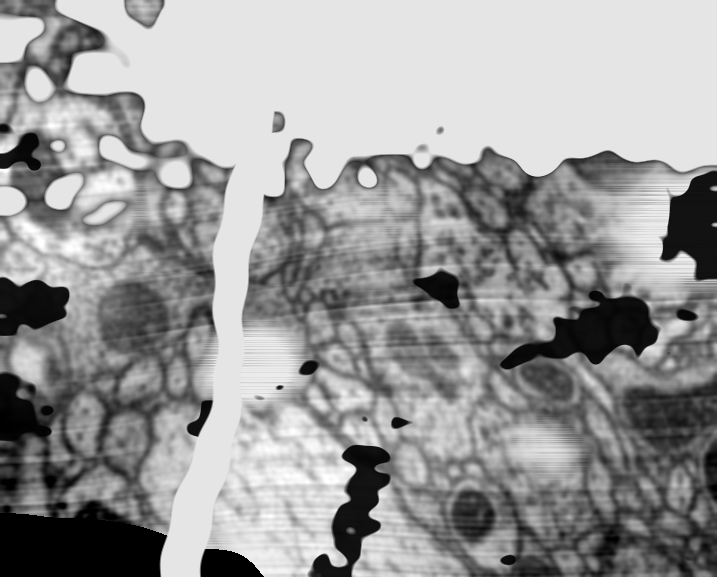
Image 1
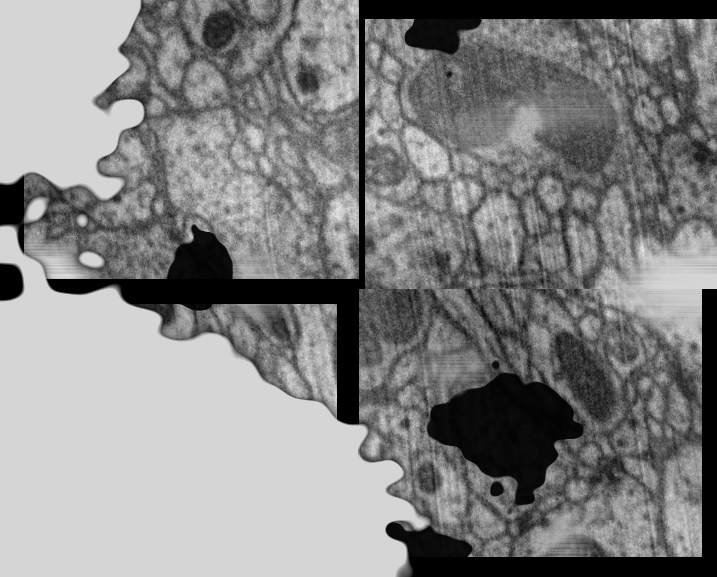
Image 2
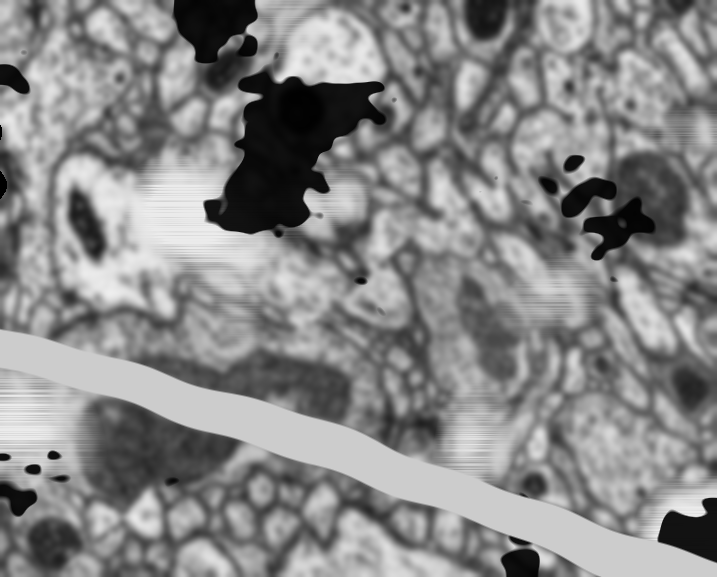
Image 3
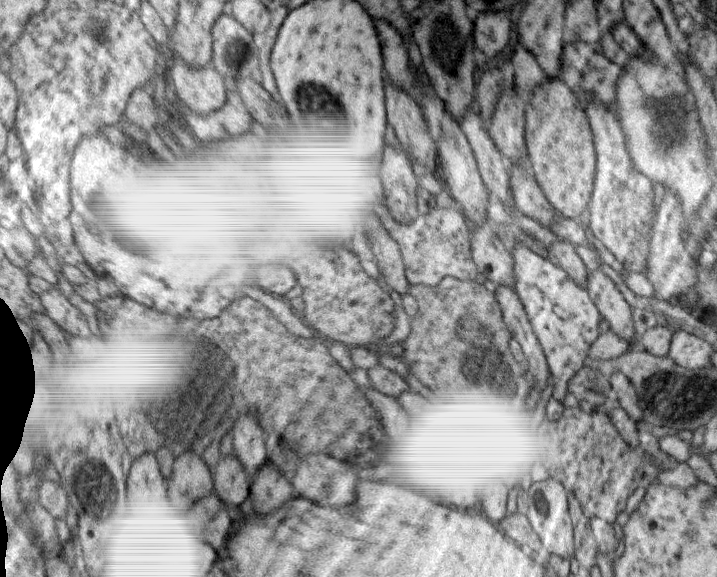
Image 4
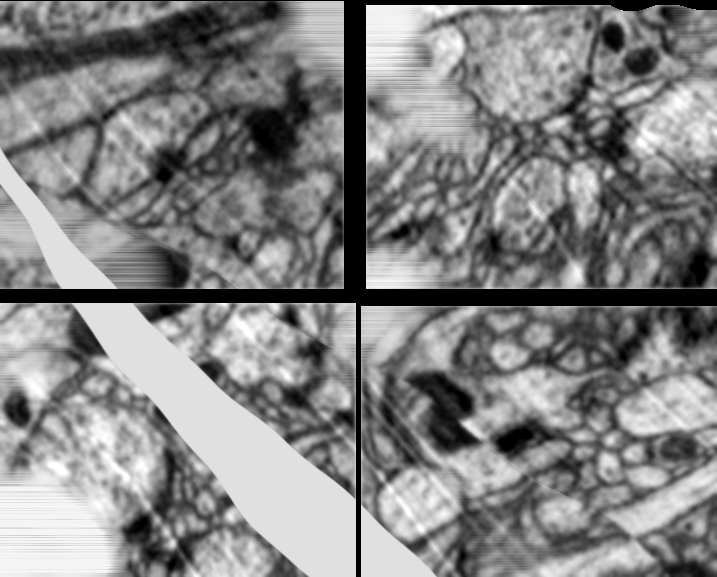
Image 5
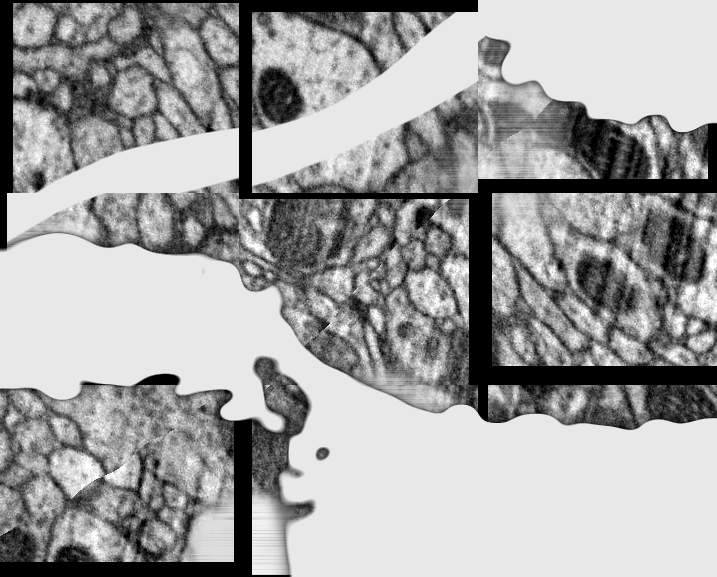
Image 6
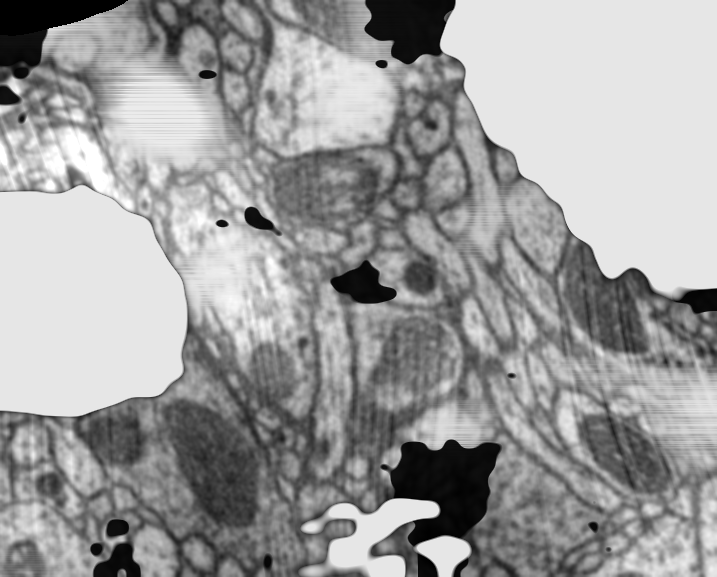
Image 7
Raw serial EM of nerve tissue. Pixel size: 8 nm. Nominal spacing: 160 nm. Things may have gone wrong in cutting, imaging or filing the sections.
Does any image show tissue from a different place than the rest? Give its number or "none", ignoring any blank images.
5

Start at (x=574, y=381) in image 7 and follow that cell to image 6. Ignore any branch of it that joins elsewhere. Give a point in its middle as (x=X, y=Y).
(x=634, y=353)

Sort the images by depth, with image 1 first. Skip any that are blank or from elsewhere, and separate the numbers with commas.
1, 4, 3, 2, 7, 6

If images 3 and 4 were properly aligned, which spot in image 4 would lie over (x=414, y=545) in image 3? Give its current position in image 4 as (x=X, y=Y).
(x=470, y=532)

